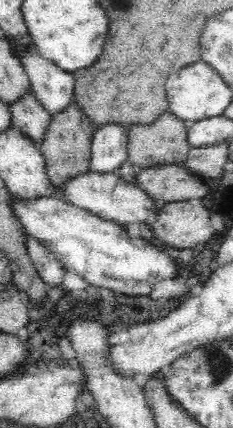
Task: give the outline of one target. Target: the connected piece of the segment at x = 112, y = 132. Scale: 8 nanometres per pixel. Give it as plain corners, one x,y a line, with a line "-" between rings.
106,124
96,129
91,146
91,172
116,173
127,159
128,131
119,124

